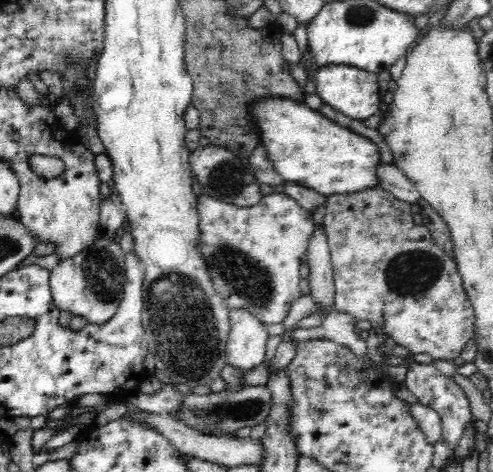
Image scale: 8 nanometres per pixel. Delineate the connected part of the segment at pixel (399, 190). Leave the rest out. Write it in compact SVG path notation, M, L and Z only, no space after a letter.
M392 163L378 165L377 177L381 180L381 188L392 193L398 200L414 204L418 199L422 199L407 176Z

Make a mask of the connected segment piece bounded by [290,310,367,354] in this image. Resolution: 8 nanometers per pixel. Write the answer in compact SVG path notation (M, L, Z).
M334 310L326 316L320 326L297 328L290 335L296 342L305 342L314 338L334 338L334 342L350 346L350 350L354 350L355 354L366 354L367 344L358 335L356 322L350 314Z

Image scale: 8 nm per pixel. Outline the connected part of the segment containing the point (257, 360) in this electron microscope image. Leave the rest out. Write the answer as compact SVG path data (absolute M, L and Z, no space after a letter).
M229 310L229 315L226 364L245 373L264 362L269 334L265 324L247 310Z

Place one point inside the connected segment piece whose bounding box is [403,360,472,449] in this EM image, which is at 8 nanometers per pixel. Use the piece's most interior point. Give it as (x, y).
(433, 389)

